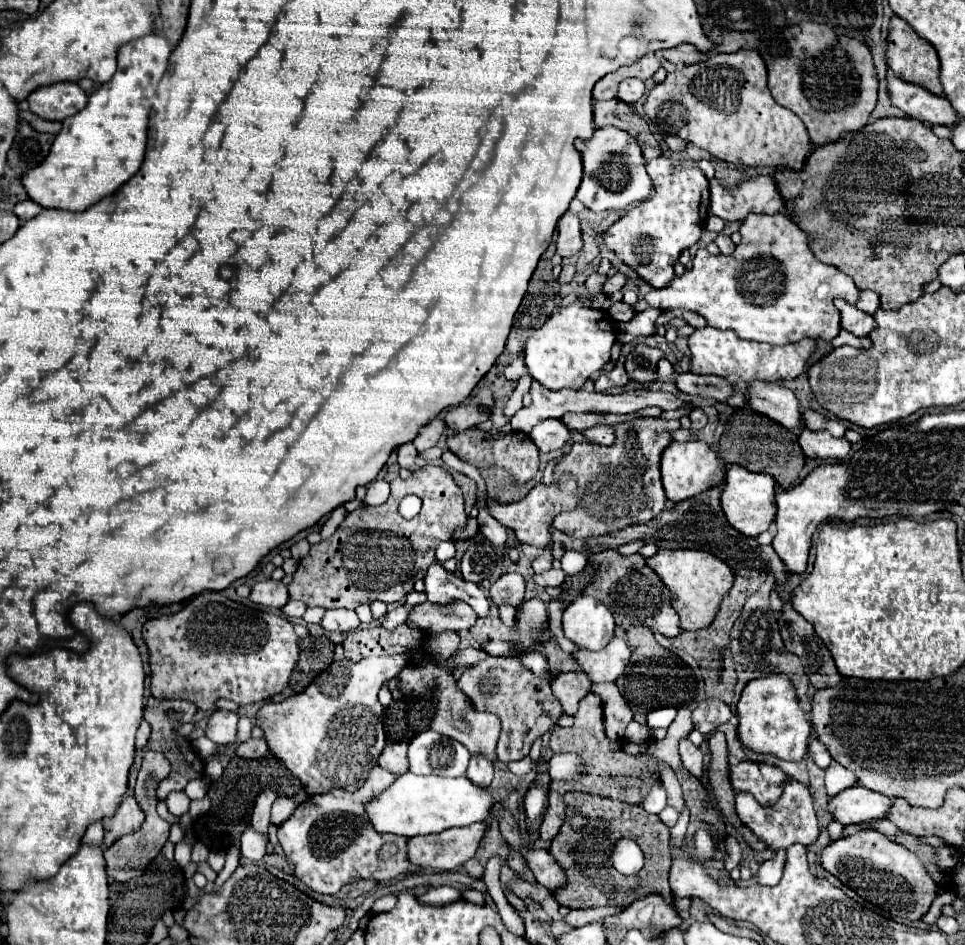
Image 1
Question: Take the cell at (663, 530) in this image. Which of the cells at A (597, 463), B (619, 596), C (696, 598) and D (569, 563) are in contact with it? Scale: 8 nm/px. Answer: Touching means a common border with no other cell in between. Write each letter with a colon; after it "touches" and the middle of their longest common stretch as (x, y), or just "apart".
A: touches (609, 532)
B: touches (601, 551)
C: touches (701, 550)
D: touches (573, 549)

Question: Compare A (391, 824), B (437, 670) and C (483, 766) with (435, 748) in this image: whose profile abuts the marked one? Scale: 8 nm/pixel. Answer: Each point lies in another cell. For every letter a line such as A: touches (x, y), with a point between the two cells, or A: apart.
A: touches (435, 775)
B: touches (452, 738)
C: touches (467, 766)

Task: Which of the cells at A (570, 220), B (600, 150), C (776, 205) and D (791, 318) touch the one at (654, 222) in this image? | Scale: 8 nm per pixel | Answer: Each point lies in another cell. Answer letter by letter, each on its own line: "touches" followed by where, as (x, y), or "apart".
A: apart
B: touches (649, 193)
C: touches (709, 197)
D: touches (665, 285)

